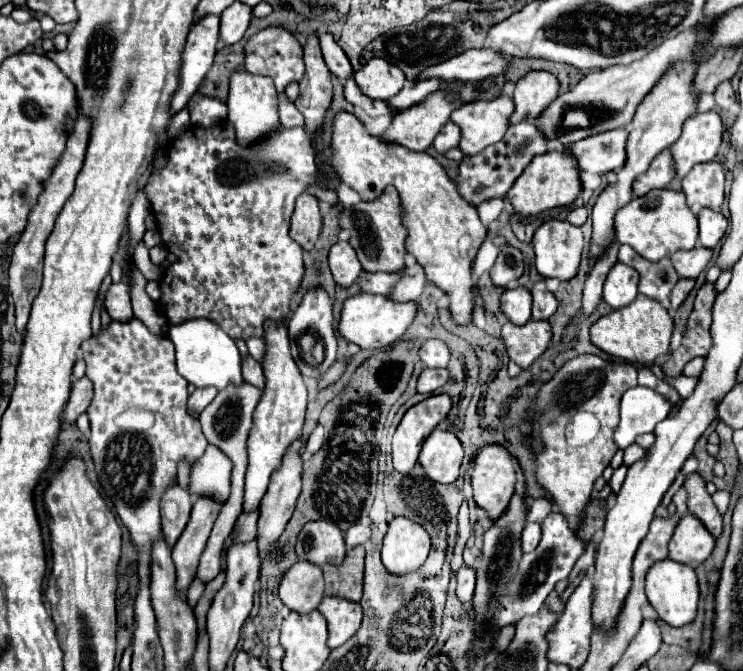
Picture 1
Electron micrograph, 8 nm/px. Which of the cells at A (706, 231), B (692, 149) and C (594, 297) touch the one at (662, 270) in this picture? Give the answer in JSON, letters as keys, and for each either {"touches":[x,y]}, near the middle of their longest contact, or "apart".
{"A":"apart","B":"apart","C":{"touches":[617,252]}}

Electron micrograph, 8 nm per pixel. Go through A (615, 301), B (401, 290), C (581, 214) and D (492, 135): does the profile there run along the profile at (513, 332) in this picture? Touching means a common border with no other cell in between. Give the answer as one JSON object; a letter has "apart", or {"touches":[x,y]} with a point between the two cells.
{"A":"apart","B":"apart","C":"apart","D":"apart"}

